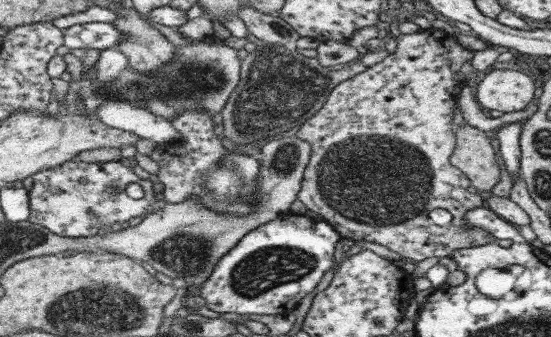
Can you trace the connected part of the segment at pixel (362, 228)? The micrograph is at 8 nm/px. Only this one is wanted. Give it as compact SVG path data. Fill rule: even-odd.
M420 29L411 34L401 34L395 37L395 50L385 56L380 62L368 66L363 72L359 72L354 77L339 82L327 97L326 104L315 113L313 118L299 130L295 131L297 138L306 140L311 143L312 153L310 163L307 165L306 174L303 179L302 192L299 193L298 200L302 201L306 208L321 216L322 220L330 224L344 238L352 241L365 240L365 242L375 242L381 244L393 252L397 252L402 258L412 262L419 262L425 258L433 258L433 256L450 256L454 250L462 249L463 247L474 247L485 244L492 240L484 230L480 228L472 228L468 226L462 219L463 213L468 210L476 209L483 206L483 200L478 193L471 189L469 179L448 161L450 154L454 149L454 133L457 127L451 122L451 113L453 105L457 101L458 92L465 84L464 76L459 72L459 68L469 62L473 53L459 45L453 39L452 34L447 31L434 29ZM433 208L443 208L451 214L452 219L446 226L437 226L427 217L427 213Z

